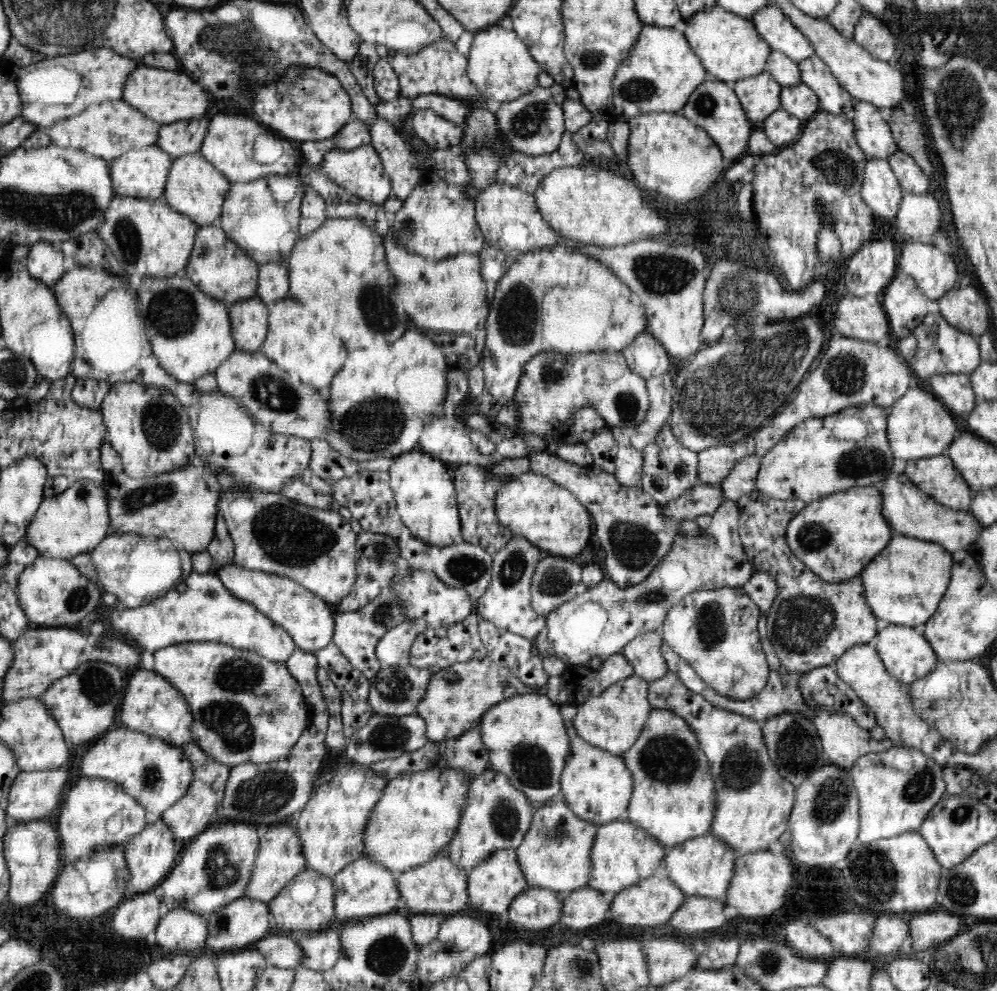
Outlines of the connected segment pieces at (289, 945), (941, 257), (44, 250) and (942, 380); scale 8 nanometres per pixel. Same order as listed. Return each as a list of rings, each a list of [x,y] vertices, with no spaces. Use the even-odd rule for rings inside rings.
[[[286,935],[267,936],[260,939],[256,949],[265,956],[268,965],[296,970],[301,966],[303,952],[293,937]]]
[[[909,240],[904,244],[898,270],[911,276],[918,290],[930,301],[940,300],[945,292],[955,288],[958,276],[950,255],[920,240]]]
[[[39,242],[30,246],[24,263],[32,278],[53,289],[66,271],[63,260],[64,254],[58,245]]]
[[[938,374],[930,377],[930,390],[950,412],[971,411],[978,402],[973,394],[970,376],[966,374]]]

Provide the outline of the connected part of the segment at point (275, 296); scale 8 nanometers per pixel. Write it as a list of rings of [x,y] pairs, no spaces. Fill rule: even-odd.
[[[287,261],[266,263],[259,267],[256,295],[264,305],[289,297]]]

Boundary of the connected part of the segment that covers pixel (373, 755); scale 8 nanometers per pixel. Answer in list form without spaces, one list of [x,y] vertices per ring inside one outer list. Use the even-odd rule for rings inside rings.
[[[415,713],[399,717],[375,714],[358,732],[350,736],[342,756],[350,762],[371,765],[378,761],[398,758],[402,753],[414,752],[422,748],[428,739],[425,720]]]

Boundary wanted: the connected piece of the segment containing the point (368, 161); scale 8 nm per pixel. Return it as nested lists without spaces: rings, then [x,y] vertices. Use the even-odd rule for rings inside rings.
[[[371,144],[354,150],[328,150],[324,154],[324,163],[318,164],[316,169],[326,174],[326,177],[334,181],[337,186],[344,187],[349,193],[355,194],[362,200],[383,204],[390,196],[390,177],[385,173],[379,154]]]

